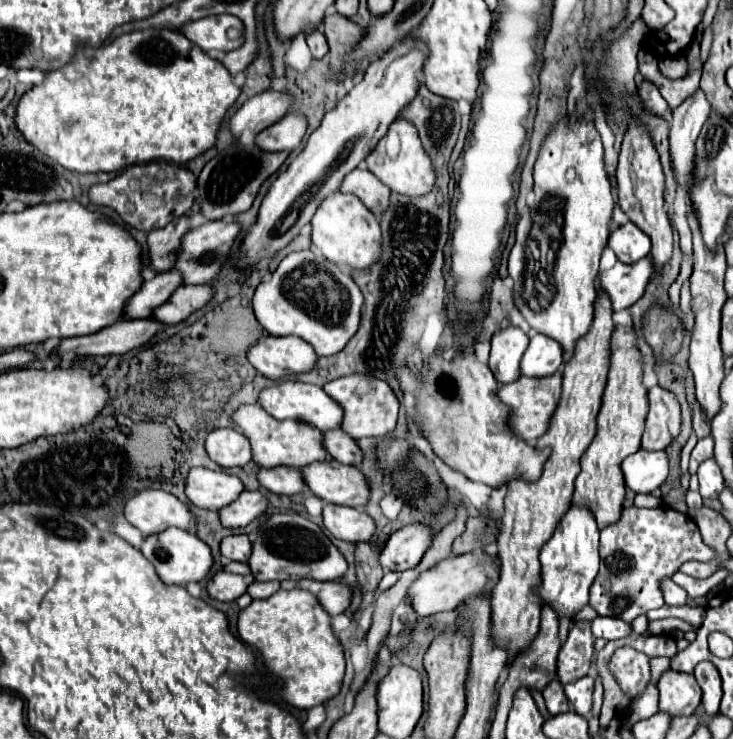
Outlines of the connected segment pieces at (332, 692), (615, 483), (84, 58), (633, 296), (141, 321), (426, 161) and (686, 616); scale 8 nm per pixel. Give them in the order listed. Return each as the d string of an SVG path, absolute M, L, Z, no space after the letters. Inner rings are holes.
M278 590L266 600L252 600L238 616L238 634L254 646L282 686L282 698L296 708L312 708L334 698L344 680L344 648L334 636L330 614L308 590Z
M616 326L612 334L612 356L610 356L610 372L608 372L608 384L602 396L602 408L596 418L598 430L588 446L588 450L582 454L580 460L580 474L576 476L576 490L572 504L574 506L588 506L600 526L612 526L620 518L620 510L624 504L626 484L622 478L622 460L636 450L640 450L640 438L644 432L644 420L648 412L648 398L646 388L642 384L642 354L636 344L636 336L626 332L624 326Z
M148 28L148 30L138 30L138 32L124 34L124 36L116 38L112 44L106 44L106 46L100 46L100 48L90 48L90 46L80 48L70 64L62 66L60 70L48 72L48 76L42 84L34 86L32 90L28 90L20 98L18 110L16 110L16 126L22 132L22 136L32 146L36 146L42 154L50 156L60 166L64 166L68 170L74 170L74 172L118 172L122 168L128 168L128 166L134 166L134 164L148 164L152 160L168 160L168 162L176 162L176 164L186 164L186 162L204 154L206 150L210 150L216 144L216 134L218 134L218 128L222 124L222 118L226 116L228 108L238 100L238 96L240 96L240 88L236 86L234 78L224 68L224 64L210 58L206 52L202 52L180 30Z
M642 258L634 264L616 262L614 268L600 272L602 290L610 296L614 310L630 308L638 298L642 298L644 288L654 274L652 258Z
M136 318L136 320L120 320L108 328L92 336L76 336L64 338L58 346L58 354L62 356L66 350L78 356L112 356L126 354L138 346L150 342L152 336L160 334L166 324L156 322L154 318Z
M402 118L392 122L386 136L378 142L376 150L372 150L372 154L368 154L366 166L392 192L398 192L398 194L404 194L410 198L418 198L418 196L432 192L432 188L436 184L436 174L434 174L432 162L420 144L416 128Z
M664 604L658 610L650 610L648 618L650 620L658 620L658 618L666 618L666 616L678 616L682 620L686 620L692 626L700 626L704 620L704 608L690 608L690 606L668 606Z

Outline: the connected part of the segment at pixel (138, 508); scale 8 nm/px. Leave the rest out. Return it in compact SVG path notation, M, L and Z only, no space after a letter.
M142 490L124 506L126 520L146 536L164 532L170 526L196 530L196 516L184 502L164 490Z

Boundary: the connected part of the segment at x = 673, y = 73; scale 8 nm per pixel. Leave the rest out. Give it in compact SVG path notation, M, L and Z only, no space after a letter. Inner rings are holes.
M664 56L660 60L660 72L670 80L678 80L678 78L688 76L690 64L684 56Z

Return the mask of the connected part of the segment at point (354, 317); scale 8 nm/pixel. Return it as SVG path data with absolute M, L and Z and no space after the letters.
M312 250L292 252L280 262L276 272L268 280L262 280L258 284L256 294L254 294L254 312L256 312L258 322L272 336L290 336L290 334L294 334L294 336L300 336L306 342L310 342L318 356L334 356L348 344L348 340L360 328L362 292L360 292L360 288L356 286L356 282L352 280L352 276L348 272L344 272L336 264L328 262L324 256L318 254L318 262L316 262L316 254Z

